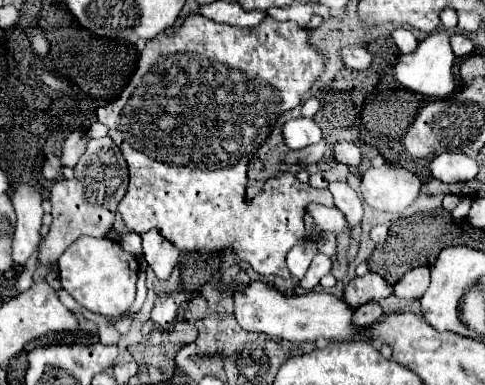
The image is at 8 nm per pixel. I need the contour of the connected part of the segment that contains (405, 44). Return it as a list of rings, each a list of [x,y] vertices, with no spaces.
[[[396,29],[392,37],[394,43],[400,47],[400,53],[414,53],[414,49],[418,47],[418,39],[408,29]]]

